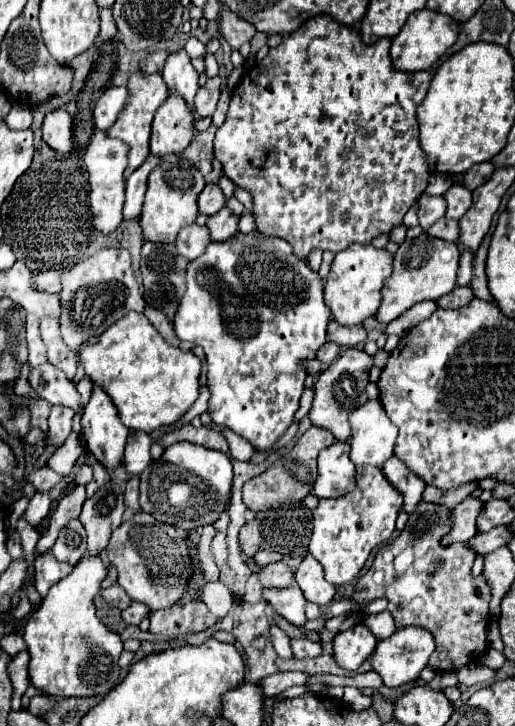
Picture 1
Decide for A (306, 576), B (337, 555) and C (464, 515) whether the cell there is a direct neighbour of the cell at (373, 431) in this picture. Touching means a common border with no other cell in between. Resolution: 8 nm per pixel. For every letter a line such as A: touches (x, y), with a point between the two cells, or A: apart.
A: apart
B: touches (369, 464)
C: apart

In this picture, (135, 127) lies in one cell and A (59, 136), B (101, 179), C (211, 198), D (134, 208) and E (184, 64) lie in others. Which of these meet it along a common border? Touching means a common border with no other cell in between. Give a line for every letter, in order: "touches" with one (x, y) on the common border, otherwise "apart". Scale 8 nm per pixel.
A: apart
B: touches (127, 152)
C: apart
D: touches (139, 166)
E: touches (164, 81)

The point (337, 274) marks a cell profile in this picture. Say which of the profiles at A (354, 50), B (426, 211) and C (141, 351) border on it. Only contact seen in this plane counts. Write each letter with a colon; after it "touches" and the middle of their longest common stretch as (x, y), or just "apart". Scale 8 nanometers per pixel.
A: touches (352, 244)
B: apart
C: apart

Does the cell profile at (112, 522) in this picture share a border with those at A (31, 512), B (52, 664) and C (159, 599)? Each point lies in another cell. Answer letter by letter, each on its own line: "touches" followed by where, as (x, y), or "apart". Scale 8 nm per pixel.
A: apart
B: touches (94, 555)
C: touches (112, 533)

